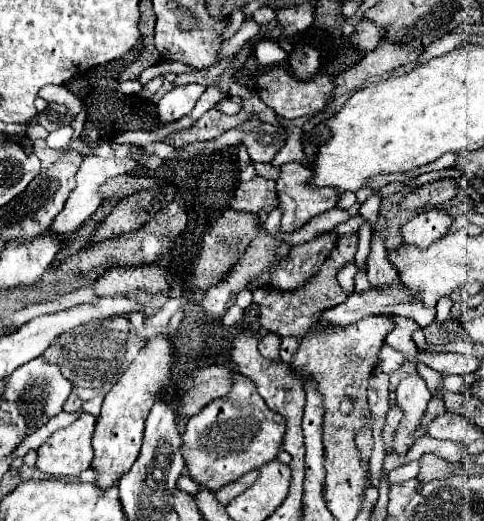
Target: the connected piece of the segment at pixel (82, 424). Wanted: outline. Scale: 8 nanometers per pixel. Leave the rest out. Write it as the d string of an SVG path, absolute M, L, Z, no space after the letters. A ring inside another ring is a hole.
M81 412L79 418L63 428L53 432L47 442L37 450L39 470L51 476L77 476L81 470L87 470L93 462L93 430L97 418L89 412Z

